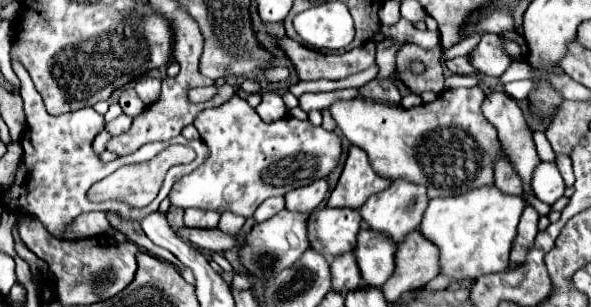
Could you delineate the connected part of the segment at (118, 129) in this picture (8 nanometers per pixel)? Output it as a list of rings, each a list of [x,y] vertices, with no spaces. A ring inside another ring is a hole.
[[[121,114],[119,118],[115,118],[113,122],[109,122],[109,124],[105,126],[105,130],[109,130],[109,132],[111,132],[111,136],[123,134],[123,132],[127,132],[129,128],[131,128],[131,118],[129,118],[129,116],[125,116],[125,114]]]

